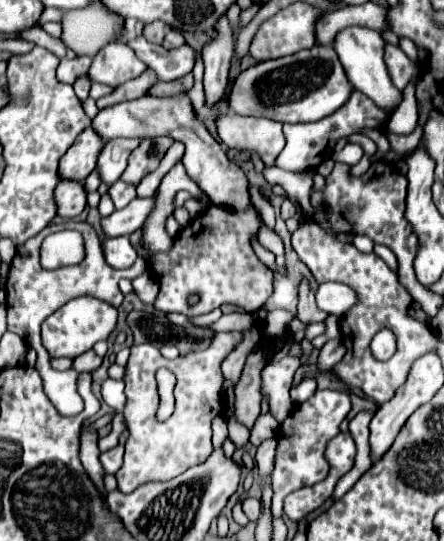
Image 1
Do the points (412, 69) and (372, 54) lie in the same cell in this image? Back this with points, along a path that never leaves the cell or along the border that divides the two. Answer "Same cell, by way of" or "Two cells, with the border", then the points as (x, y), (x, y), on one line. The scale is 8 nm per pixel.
Two cells, with the border (385, 43), (383, 58), (386, 62), (390, 77), (392, 78), (392, 83), (398, 89), (400, 89), (400, 91), (403, 91)

